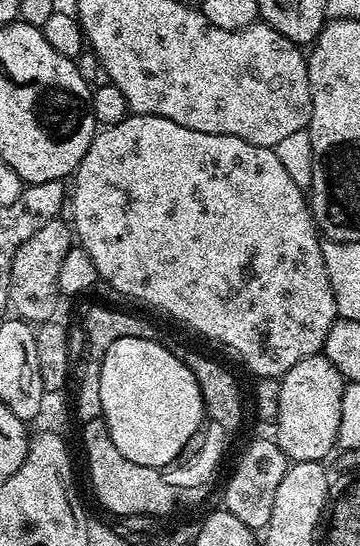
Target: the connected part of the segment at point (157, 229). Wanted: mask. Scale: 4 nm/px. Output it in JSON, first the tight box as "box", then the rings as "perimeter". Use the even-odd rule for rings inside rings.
{"box":[71,115,338,379],"perimeter":[[[125,115],[122,121],[106,129],[105,126],[98,128],[94,133],[91,147],[87,147],[87,155],[83,155],[77,172],[71,178],[71,209],[72,205],[71,228],[80,248],[91,255],[91,263],[95,263],[95,271],[102,282],[106,281],[115,292],[125,297],[134,297],[145,305],[162,309],[167,316],[182,321],[187,328],[234,349],[241,356],[242,363],[253,372],[254,378],[280,379],[287,370],[295,367],[295,363],[299,363],[299,359],[318,356],[324,350],[327,331],[331,331],[333,322],[338,320],[337,304],[331,291],[331,279],[327,279],[319,230],[313,222],[306,190],[297,185],[291,175],[287,175],[283,163],[279,163],[276,148],[247,143],[235,135],[191,131],[191,127],[179,127],[179,123],[171,123],[171,119],[155,115]]]}

